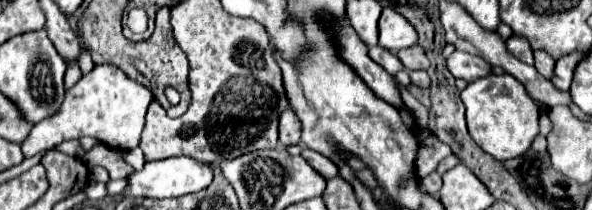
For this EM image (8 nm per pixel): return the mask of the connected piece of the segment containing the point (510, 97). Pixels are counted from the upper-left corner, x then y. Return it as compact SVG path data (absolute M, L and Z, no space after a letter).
M508 73L482 77L480 81L468 83L468 87L462 91L462 103L466 107L470 137L498 161L520 157L538 135L538 103L534 103L524 85Z

